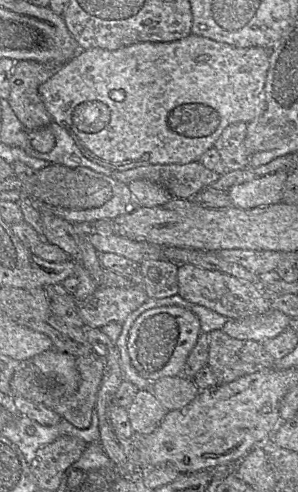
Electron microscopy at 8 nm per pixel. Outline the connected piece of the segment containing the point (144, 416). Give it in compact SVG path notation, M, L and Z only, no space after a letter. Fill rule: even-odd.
M139 390L127 411L134 432L142 435L153 433L168 412L153 393L145 390Z

